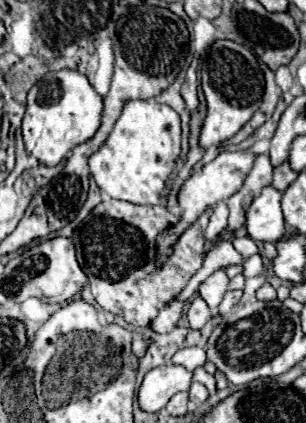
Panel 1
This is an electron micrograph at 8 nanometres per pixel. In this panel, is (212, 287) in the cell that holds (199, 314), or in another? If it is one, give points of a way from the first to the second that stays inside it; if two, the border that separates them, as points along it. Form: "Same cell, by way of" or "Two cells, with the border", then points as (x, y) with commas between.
Two cells, with the border (197, 294), (200, 294), (202, 296), (202, 299), (206, 301), (208, 307), (214, 312)

